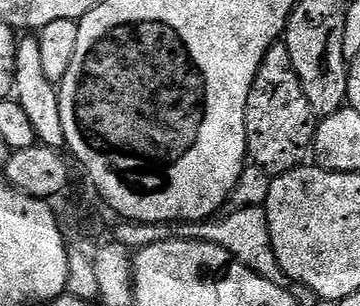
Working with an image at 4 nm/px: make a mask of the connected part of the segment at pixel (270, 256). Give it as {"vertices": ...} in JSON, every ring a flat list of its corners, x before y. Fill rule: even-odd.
{"vertices":[[244,206,231,209,227,218,215,217,205,222,187,222,173,227,174,238,183,238,189,242,207,242,216,244,227,250,237,262,244,264,252,272,256,272,264,280,272,280,272,284,289,287,290,278,280,268,280,260,276,260,276,252,272,248,272,232,268,228,268,216,262,206]]}

